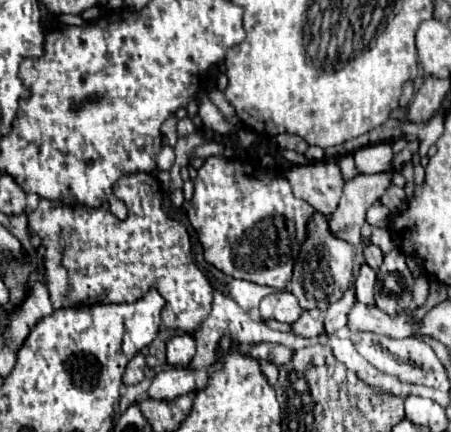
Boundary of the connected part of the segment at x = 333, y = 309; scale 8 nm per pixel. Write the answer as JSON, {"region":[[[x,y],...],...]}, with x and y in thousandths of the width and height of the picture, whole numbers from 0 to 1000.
{"region":[[[776,664],[754,697],[736,701],[723,715],[723,734],[718,734],[718,771],[723,775],[736,775],[736,771],[745,771],[749,762],[758,762],[767,752],[767,720],[776,720],[776,711],[785,706],[785,697],[789,697],[785,669]]]}

